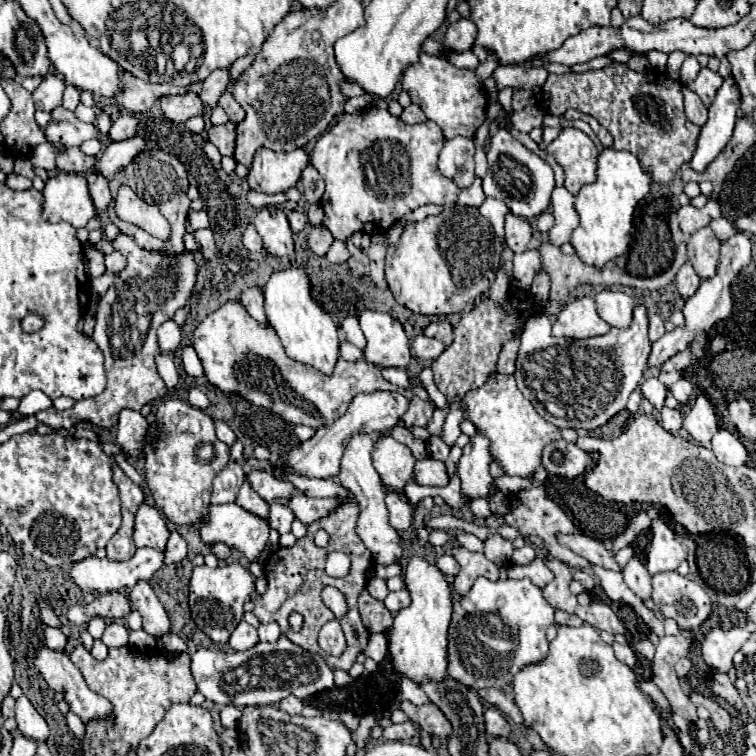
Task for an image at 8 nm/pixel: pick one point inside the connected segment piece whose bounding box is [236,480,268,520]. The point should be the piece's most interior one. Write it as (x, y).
(247, 498)

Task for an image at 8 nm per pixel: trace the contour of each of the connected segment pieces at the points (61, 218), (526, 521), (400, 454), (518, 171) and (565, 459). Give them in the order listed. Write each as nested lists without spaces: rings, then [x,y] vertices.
[[[60,172],[52,176],[42,190],[42,216],[48,222],[68,222],[74,228],[84,228],[96,216],[96,208],[88,194],[82,174]]]
[[[542,488],[522,490],[522,492],[518,492],[518,494],[514,494],[514,496],[510,498],[510,504],[512,504],[512,508],[502,516],[504,524],[518,528],[522,534],[540,536],[540,538],[544,540],[544,546],[546,546],[546,550],[550,552],[550,556],[556,558],[556,560],[560,560],[560,562],[564,562],[564,564],[568,564],[570,568],[580,568],[580,570],[592,572],[592,566],[588,564],[588,560],[584,560],[582,556],[570,552],[568,548],[564,548],[564,546],[560,546],[560,544],[556,542],[556,534],[558,534],[558,532],[562,532],[562,534],[574,534],[574,532],[578,532],[578,528],[572,524],[572,520],[568,518],[568,514],[566,514],[556,502],[552,502],[552,500],[546,496],[546,492],[544,492]]]
[[[390,434],[376,440],[372,450],[372,460],[384,484],[400,490],[404,484],[412,482],[412,470],[416,458],[412,456],[406,444],[396,442]]]
[[[500,128],[492,136],[488,158],[488,172],[484,176],[484,194],[490,198],[502,200],[514,216],[536,218],[538,214],[550,208],[550,194],[554,190],[554,172],[552,166],[542,160],[538,154],[530,152],[522,142],[512,138],[506,128]]]
[[[556,440],[548,444],[542,452],[542,466],[548,474],[576,478],[586,472],[586,466],[590,464],[590,456],[580,450],[576,444]]]

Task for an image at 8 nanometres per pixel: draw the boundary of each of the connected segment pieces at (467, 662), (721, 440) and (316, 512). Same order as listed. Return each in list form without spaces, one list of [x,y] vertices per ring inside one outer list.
[[[478,578],[468,594],[454,600],[452,622],[448,628],[448,676],[462,682],[472,690],[498,688],[510,694],[512,678],[520,668],[538,664],[548,654],[546,630],[554,624],[554,608],[544,600],[542,590],[528,578],[522,580],[496,580]]]
[[[718,430],[712,438],[712,452],[718,456],[722,464],[728,466],[742,466],[748,458],[748,452],[738,436],[730,434],[728,430]]]
[[[296,494],[292,496],[292,500],[288,500],[288,508],[292,508],[294,516],[302,522],[302,524],[312,524],[322,516],[328,516],[340,502],[346,502],[346,498],[308,498],[304,494]]]

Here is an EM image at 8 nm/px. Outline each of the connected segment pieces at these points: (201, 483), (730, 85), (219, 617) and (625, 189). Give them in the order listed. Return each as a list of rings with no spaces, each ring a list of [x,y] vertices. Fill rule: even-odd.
[[[164,400],[156,410],[156,418],[160,422],[160,430],[156,432],[158,434],[158,448],[156,450],[146,448],[146,466],[144,466],[146,484],[150,488],[156,508],[160,508],[168,520],[172,520],[176,526],[198,524],[208,514],[212,478],[228,464],[230,448],[216,438],[212,418],[182,400]]]
[[[730,76],[724,80],[720,90],[716,92],[714,102],[710,104],[710,118],[702,126],[696,152],[690,160],[690,166],[696,172],[704,172],[706,166],[728,144],[734,130],[738,108],[740,108],[740,90],[736,88],[736,82]]]
[[[224,564],[216,568],[196,566],[190,578],[190,612],[196,626],[216,644],[226,644],[234,628],[240,624],[244,604],[252,598],[252,574],[240,564]]]
[[[604,148],[596,162],[596,182],[586,184],[576,196],[576,210],[580,214],[580,226],[572,232],[572,246],[576,254],[596,268],[602,268],[608,260],[626,254],[632,242],[632,216],[636,204],[650,192],[652,176],[642,168],[640,160],[632,152]]]

